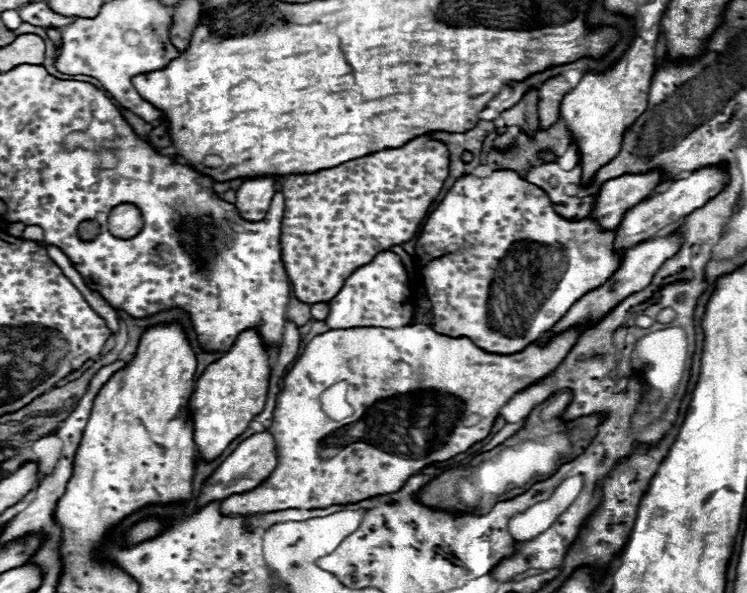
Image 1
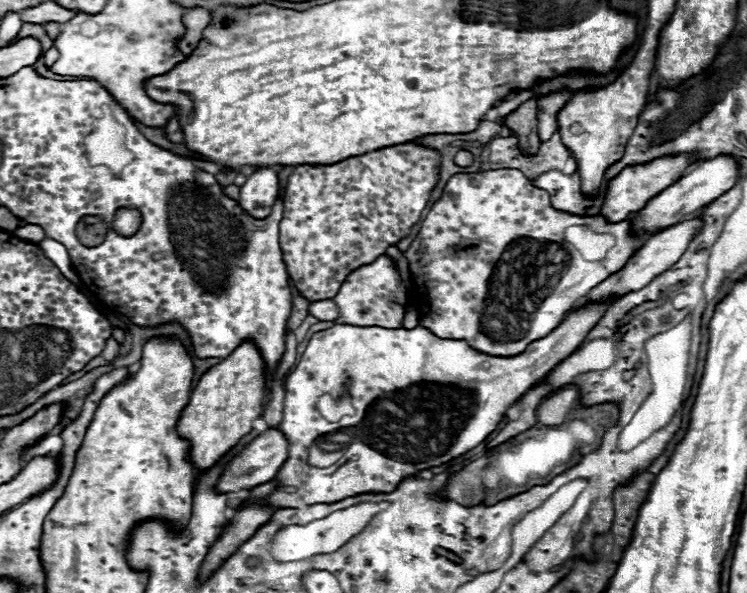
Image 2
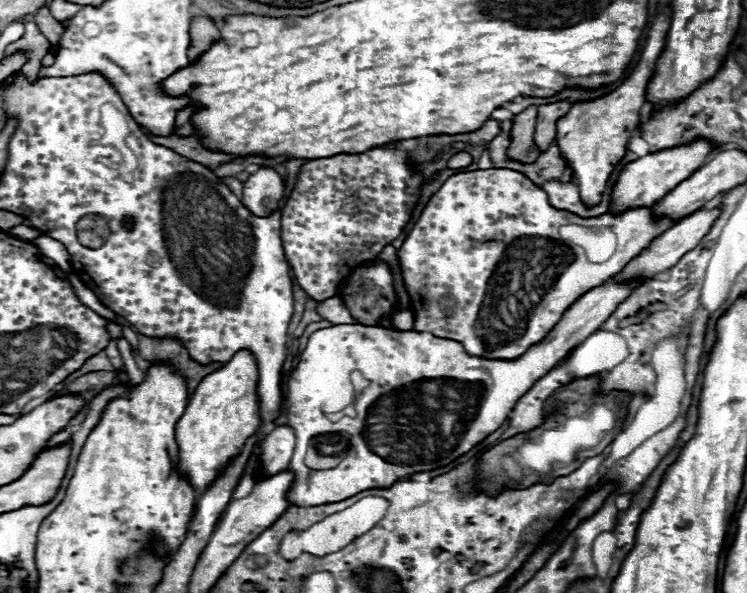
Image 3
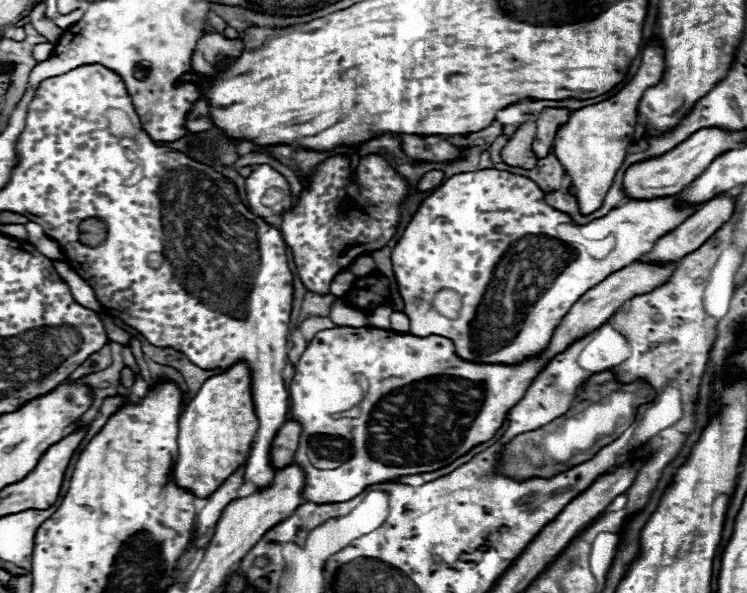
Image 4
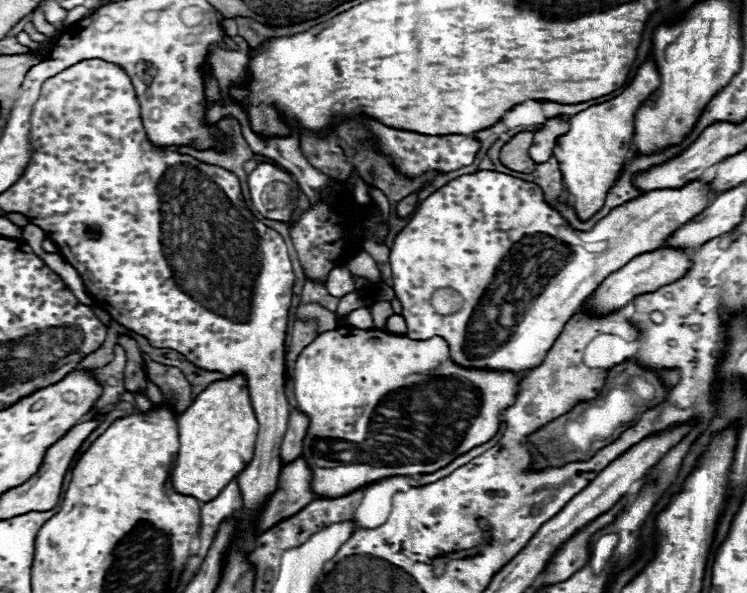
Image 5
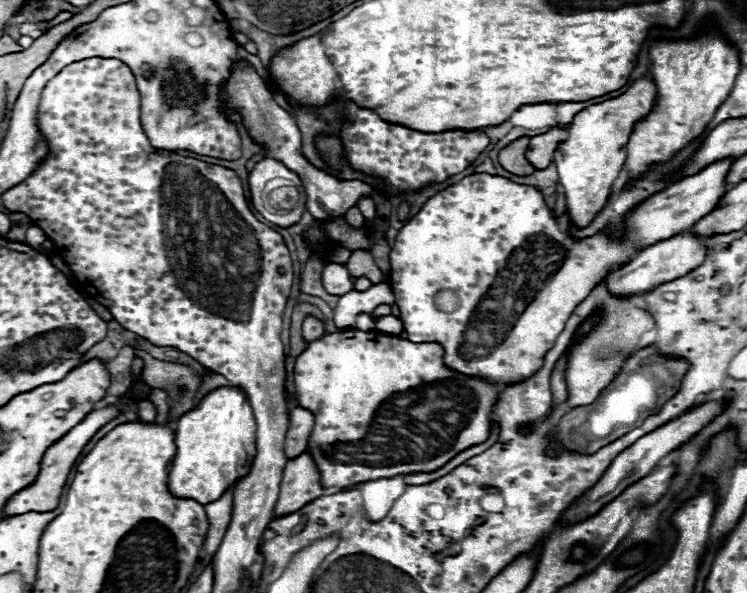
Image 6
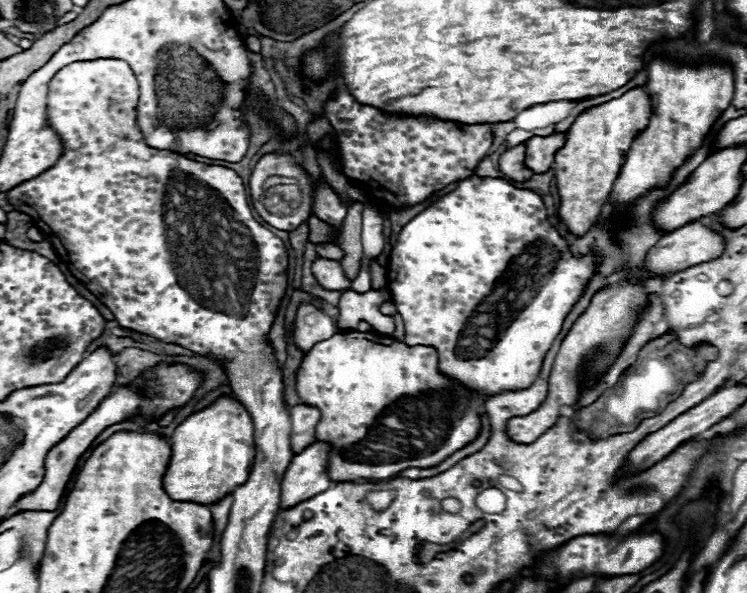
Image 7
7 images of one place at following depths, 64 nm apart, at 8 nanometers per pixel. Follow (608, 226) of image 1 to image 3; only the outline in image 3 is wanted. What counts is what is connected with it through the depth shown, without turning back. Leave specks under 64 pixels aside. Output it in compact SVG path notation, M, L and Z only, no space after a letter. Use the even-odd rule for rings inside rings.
M696 140L688 146L678 146L672 150L664 150L660 154L648 154L636 162L626 164L612 188L612 202L610 202L608 212L622 214L628 208L650 206L652 202L660 200L664 194L668 194L668 190L672 190L672 186L678 186L684 178L688 178L688 174L692 174L692 170L696 170L696 166L700 166L700 162L706 162L714 152L716 150L708 142Z

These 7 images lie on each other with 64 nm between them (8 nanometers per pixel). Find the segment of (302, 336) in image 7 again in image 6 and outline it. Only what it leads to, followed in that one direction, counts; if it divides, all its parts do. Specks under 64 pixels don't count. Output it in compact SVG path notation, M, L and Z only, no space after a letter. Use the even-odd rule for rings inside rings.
M306 318L302 328L304 328L304 338L306 338L308 342L324 336L324 326L322 326L322 322L318 322L316 318Z

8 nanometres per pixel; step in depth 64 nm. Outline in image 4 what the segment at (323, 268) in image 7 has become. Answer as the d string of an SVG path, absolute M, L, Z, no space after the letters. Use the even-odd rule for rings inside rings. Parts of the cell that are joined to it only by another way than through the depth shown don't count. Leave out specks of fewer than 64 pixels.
M346 270L346 272L340 272L334 280L332 280L332 284L330 284L330 292L334 294L334 296L344 296L350 288L352 288L352 282L356 280L356 276L350 272L350 270Z

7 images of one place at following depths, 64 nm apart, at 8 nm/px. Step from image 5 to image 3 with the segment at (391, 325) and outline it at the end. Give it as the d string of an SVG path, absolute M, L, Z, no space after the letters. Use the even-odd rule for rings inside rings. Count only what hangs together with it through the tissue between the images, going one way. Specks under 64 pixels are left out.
M412 310L396 312L392 322L394 322L394 328L398 328L398 330L412 330L414 328L414 312Z

